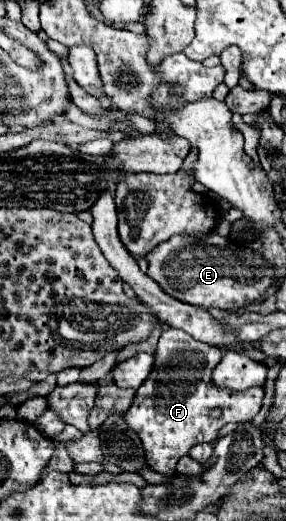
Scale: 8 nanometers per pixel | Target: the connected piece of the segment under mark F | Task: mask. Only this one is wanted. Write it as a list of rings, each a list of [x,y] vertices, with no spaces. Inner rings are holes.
[[[169,327],[163,331],[157,351],[153,373],[135,391],[131,409],[125,413],[127,425],[139,435],[147,465],[161,473],[173,475],[179,457],[187,455],[197,443],[215,443],[219,429],[233,421],[253,421],[263,401],[263,387],[251,387],[245,391],[219,388],[211,381],[211,371],[221,361],[221,349],[193,339],[181,329]],[[211,409],[221,409],[221,417],[209,417]]]

